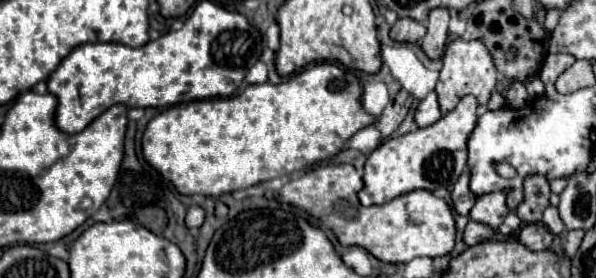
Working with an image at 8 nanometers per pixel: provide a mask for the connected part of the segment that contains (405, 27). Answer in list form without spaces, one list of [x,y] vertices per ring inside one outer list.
[[[400,17],[390,29],[390,37],[394,41],[406,41],[406,43],[418,43],[424,37],[424,33],[426,25],[408,17]]]

